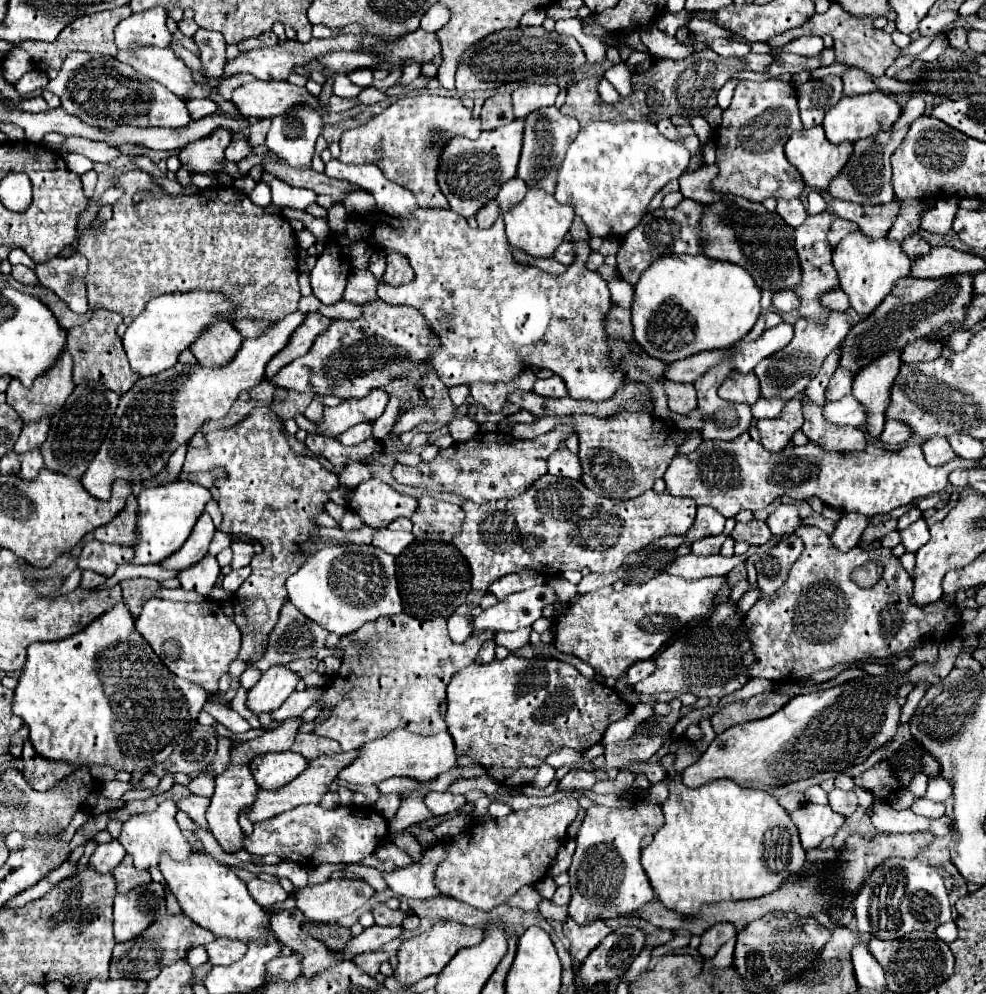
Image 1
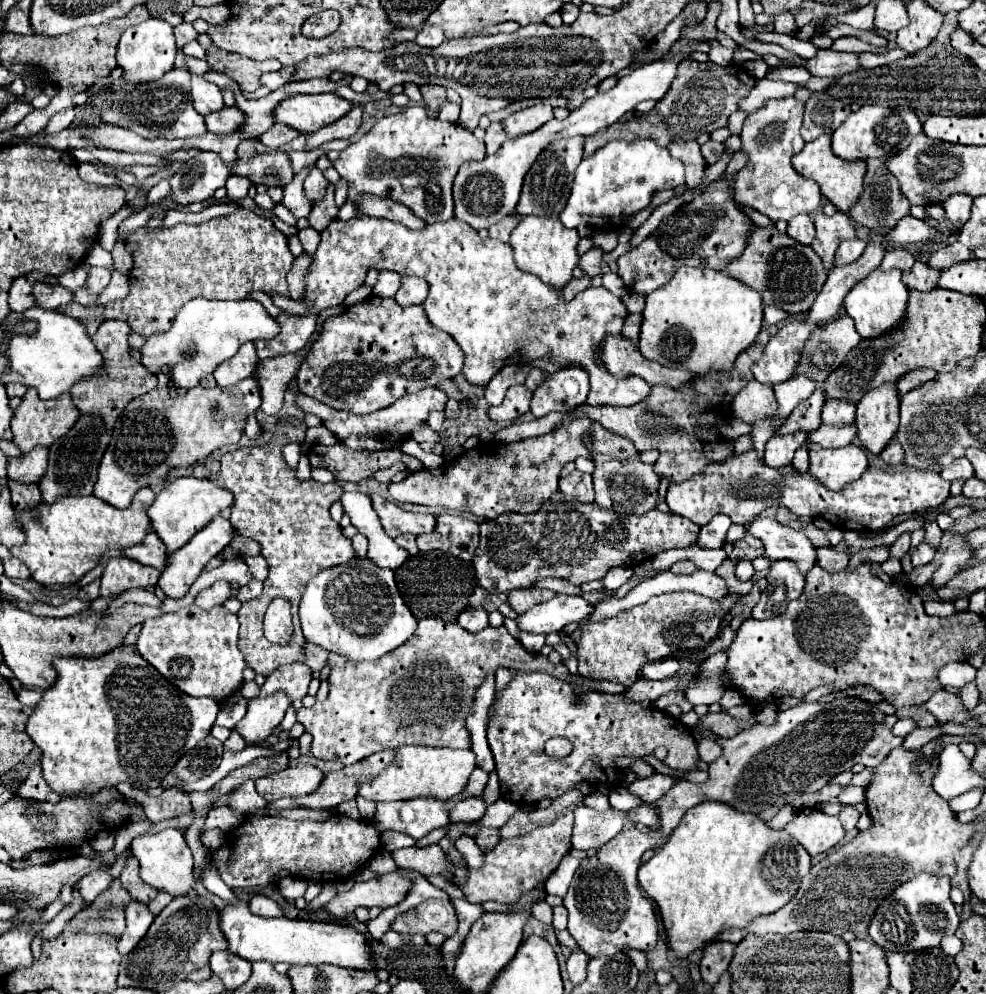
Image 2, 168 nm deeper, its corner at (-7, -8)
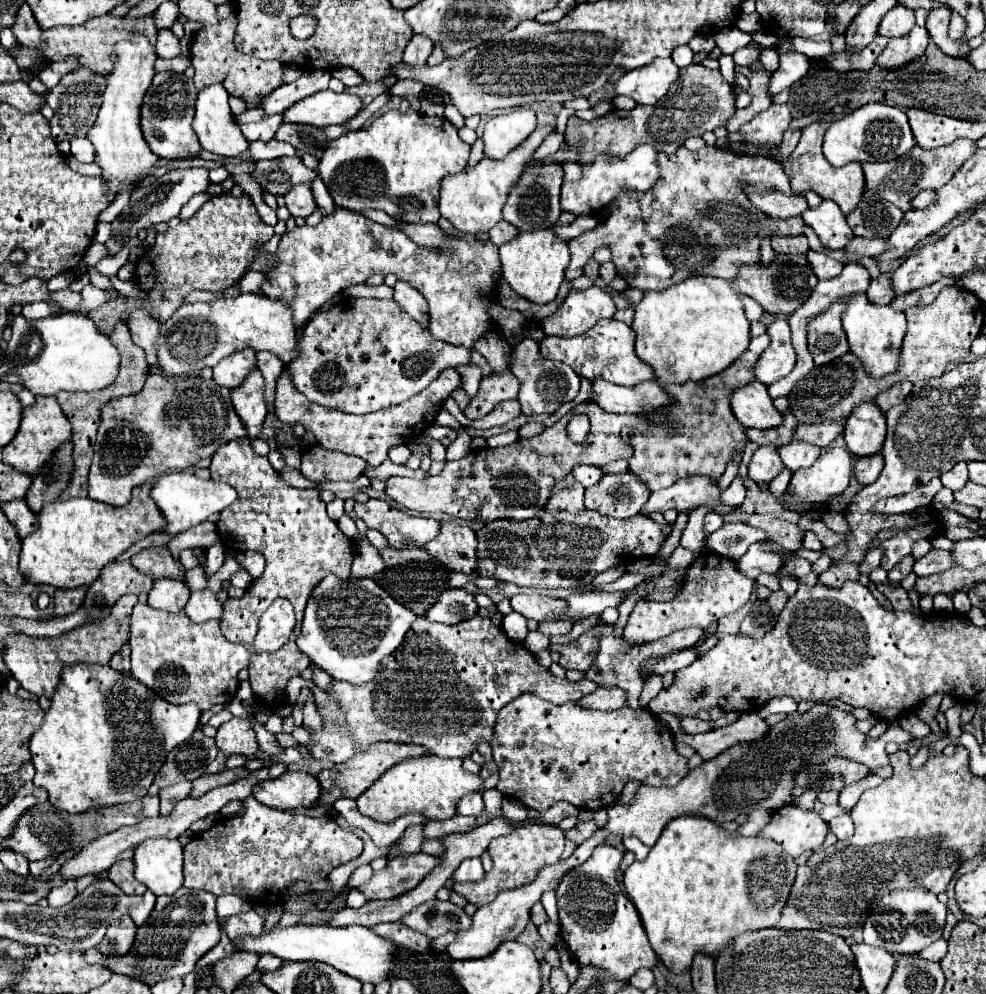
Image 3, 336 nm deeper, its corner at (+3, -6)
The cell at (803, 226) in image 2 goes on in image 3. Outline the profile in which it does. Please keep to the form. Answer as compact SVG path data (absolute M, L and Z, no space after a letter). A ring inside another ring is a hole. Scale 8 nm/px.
M774 234L772 236L772 248L780 254L806 254L808 252L808 240L804 234L798 234L798 236Z

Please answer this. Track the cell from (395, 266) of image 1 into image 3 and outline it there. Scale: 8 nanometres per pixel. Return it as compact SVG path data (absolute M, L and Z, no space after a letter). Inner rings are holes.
M398 280L396 286L394 286L394 300L400 302L400 306L408 314L412 314L412 318L416 318L418 322L422 322L422 326L426 326L426 322L428 322L428 306L426 306L424 296L414 286L410 286L404 280Z

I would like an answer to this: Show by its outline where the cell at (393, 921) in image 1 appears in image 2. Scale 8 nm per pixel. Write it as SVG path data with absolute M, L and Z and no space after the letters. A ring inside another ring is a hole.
M426 900L418 908L400 914L390 926L402 934L430 934L440 932L446 938L458 930L458 916L450 900Z

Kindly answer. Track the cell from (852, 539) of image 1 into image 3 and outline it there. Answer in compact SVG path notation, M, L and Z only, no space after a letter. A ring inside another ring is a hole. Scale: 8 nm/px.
M792 558L792 560L788 560L788 562L780 568L778 576L784 574L784 572L792 572L800 582L806 582L808 586L812 586L812 584L818 582L818 574L812 570L812 562L804 560L804 558Z

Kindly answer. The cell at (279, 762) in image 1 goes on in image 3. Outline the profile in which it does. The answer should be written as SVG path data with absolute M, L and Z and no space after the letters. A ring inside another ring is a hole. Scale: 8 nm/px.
M286 770L280 778L258 782L252 788L252 794L258 802L276 808L308 808L320 796L318 780L304 770Z

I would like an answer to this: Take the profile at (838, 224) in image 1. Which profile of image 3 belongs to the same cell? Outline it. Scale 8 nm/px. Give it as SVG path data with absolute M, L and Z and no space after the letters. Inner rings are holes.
M810 250L810 252L806 254L806 258L808 258L808 262L810 262L814 274L816 274L820 280L834 278L834 276L838 276L838 274L842 272L842 268L844 268L842 262L830 258L830 256L822 254L822 252L812 252L812 250Z

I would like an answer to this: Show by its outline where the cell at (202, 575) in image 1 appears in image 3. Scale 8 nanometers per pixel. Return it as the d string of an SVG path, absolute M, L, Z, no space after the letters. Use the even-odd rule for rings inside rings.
M216 574L216 576L212 576L212 580L208 580L206 590L190 594L190 600L186 604L186 614L192 622L206 622L210 618L220 618L222 616L220 600L216 596L220 588L222 588L222 580Z

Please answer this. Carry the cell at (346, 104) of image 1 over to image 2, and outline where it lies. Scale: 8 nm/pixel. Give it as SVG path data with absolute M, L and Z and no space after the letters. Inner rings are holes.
M300 94L284 100L276 108L276 122L300 132L316 132L350 112L354 104L338 94Z

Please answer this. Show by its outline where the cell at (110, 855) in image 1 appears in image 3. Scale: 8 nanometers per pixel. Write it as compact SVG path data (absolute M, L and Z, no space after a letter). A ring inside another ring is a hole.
M70 878L64 882L64 886L60 888L52 888L50 894L48 894L48 904L58 908L58 906L64 906L64 904L70 904L76 896L76 880Z

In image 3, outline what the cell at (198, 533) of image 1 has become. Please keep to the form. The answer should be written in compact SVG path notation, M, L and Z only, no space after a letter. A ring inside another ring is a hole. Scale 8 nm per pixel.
M162 578L162 580L154 580L154 588L148 594L148 604L158 610L178 612L186 606L188 596L190 596L190 588L182 580Z

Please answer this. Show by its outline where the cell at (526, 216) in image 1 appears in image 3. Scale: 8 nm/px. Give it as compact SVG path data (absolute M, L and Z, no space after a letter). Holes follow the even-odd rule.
M532 230L520 232L514 240L500 246L502 278L524 298L536 304L548 304L556 298L558 288L564 280L564 270L570 262L570 250L566 240L560 240L554 230Z

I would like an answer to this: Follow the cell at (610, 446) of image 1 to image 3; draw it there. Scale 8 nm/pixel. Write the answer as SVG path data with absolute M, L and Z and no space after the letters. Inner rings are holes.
M628 472L604 474L600 482L586 488L586 508L614 518L630 518L640 514L648 502L650 490L642 480Z

